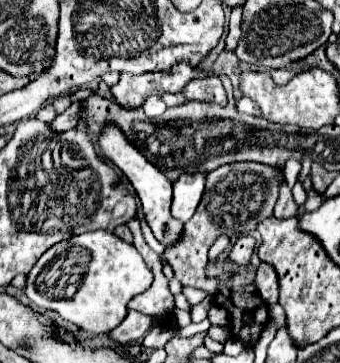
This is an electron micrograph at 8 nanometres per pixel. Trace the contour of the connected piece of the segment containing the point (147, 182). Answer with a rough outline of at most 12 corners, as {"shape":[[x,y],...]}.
{"shape":[[115,129],[99,147],[131,181],[155,239],[171,247],[173,183]]}

